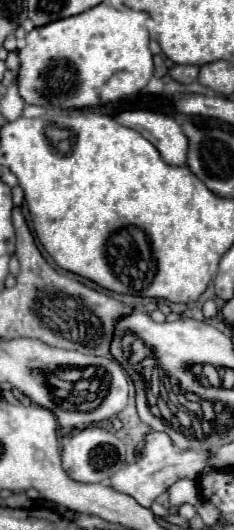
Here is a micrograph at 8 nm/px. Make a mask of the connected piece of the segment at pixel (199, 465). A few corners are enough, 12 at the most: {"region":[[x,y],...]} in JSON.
{"region":[[150,431],[112,487],[150,507],[176,481],[210,473],[210,451],[178,451]]}

